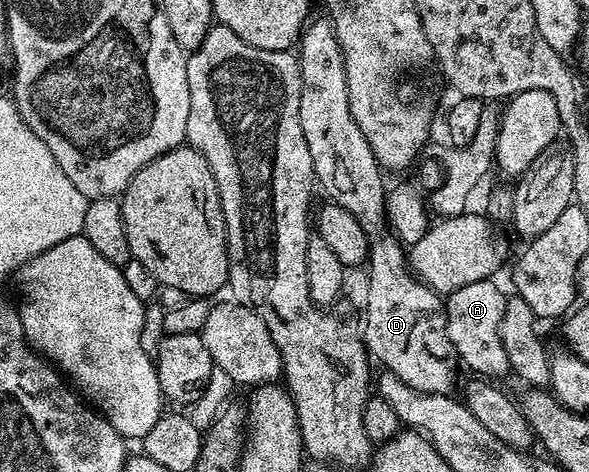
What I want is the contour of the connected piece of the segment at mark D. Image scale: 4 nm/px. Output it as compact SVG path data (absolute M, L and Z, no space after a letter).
M318 17L303 31L303 37L300 38L297 43L297 57L299 67L301 68L301 132L305 132L305 144L309 144L309 156L313 156L316 183L321 185L322 190L324 188L327 192L326 197L330 199L330 201L336 202L341 208L345 208L345 212L353 212L357 224L361 224L361 228L365 228L365 232L367 233L367 244L369 247L369 265L366 267L366 270L368 269L367 322L365 318L361 326L363 343L367 345L368 355L370 355L378 365L380 362L380 364L383 365L382 369L386 371L386 373L397 376L402 382L409 384L409 388L413 388L418 394L450 395L452 391L454 391L451 389L455 386L455 366L457 367L457 359L455 357L455 349L453 348L453 340L449 340L449 332L447 331L447 307L439 293L435 290L430 290L424 282L420 282L419 279L411 273L408 251L405 249L403 243L391 233L391 227L387 225L387 195L385 193L385 185L383 186L384 171L381 169L378 160L373 156L373 148L369 148L369 140L365 140L365 132L361 132L357 120L353 120L353 112L349 112L349 88L345 84L345 56L341 52L341 44L335 35L335 27L331 25L326 17L317 18Z

